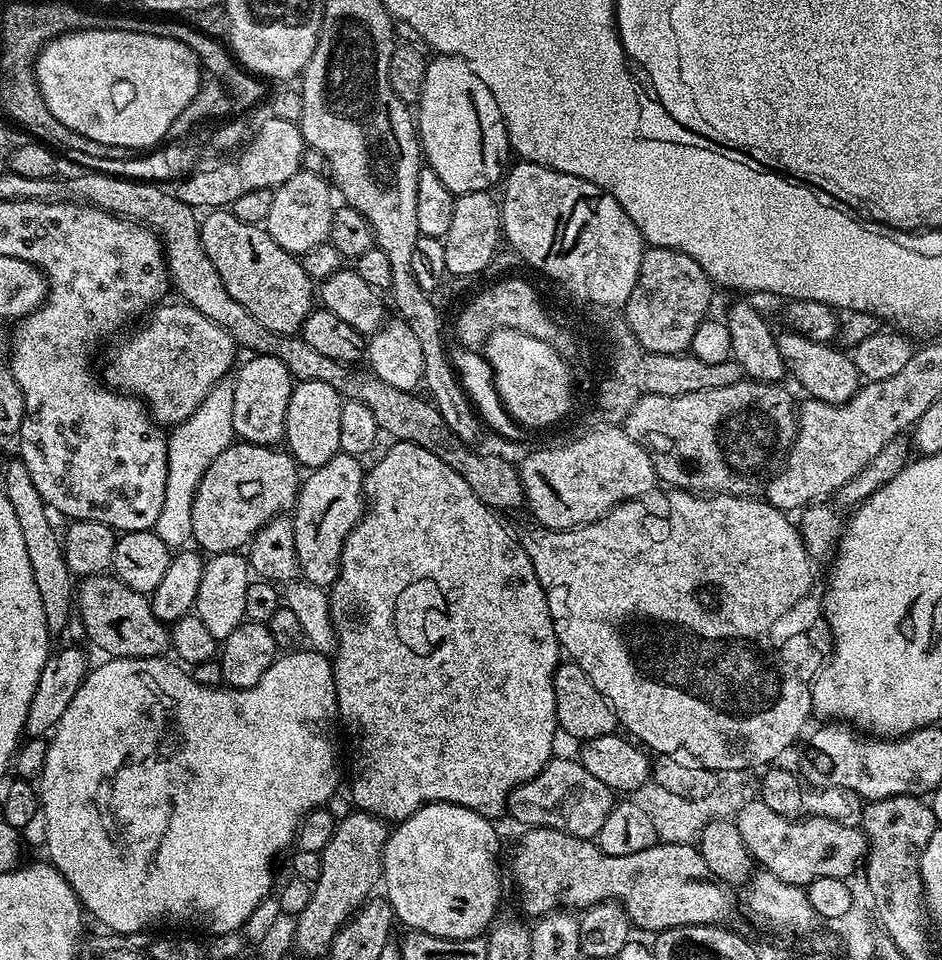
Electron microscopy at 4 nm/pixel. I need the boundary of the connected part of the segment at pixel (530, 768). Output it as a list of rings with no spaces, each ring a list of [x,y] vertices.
[[[396,442],[391,446],[393,448],[373,468],[369,467],[367,469],[364,478],[366,511],[354,526],[354,530],[346,538],[344,549],[342,550],[342,558],[340,559],[340,573],[336,581],[332,583],[331,589],[328,592],[329,614],[332,618],[332,628],[335,632],[335,649],[334,655],[331,657],[331,662],[332,677],[334,678],[334,686],[336,687],[336,711],[339,719],[343,723],[345,720],[353,728],[352,744],[356,747],[352,752],[353,758],[356,759],[352,764],[352,800],[356,803],[353,805],[359,811],[368,812],[371,816],[379,816],[385,822],[399,822],[404,820],[410,814],[414,814],[419,808],[427,804],[457,804],[458,806],[466,806],[483,816],[497,818],[496,816],[505,815],[508,807],[508,797],[515,792],[516,787],[538,775],[545,764],[553,759],[552,747],[556,744],[556,736],[558,737],[556,703],[554,702],[554,674],[556,673],[556,667],[562,663],[562,649],[558,638],[554,634],[552,615],[546,606],[546,594],[538,582],[538,574],[534,574],[534,566],[530,562],[526,550],[520,545],[519,539],[513,533],[511,536],[500,525],[499,518],[501,519],[501,517],[493,509],[487,508],[478,498],[478,494],[474,494],[472,487],[454,470],[450,470],[450,466],[446,466],[446,462],[442,462],[442,458],[430,454],[430,450],[422,450],[422,446],[407,442]]]

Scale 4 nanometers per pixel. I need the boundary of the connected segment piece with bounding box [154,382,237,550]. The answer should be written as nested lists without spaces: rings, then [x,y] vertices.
[[[221,382],[213,386],[210,394],[202,398],[202,406],[190,414],[181,424],[175,425],[168,436],[168,473],[166,474],[166,502],[162,502],[162,514],[158,514],[155,531],[162,542],[173,550],[185,547],[192,540],[192,507],[194,494],[202,482],[202,474],[237,439],[234,430],[234,390],[232,384]]]

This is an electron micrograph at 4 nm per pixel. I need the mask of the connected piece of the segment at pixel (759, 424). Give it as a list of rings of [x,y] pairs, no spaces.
[[[745,378],[734,386],[718,386],[718,390],[698,390],[694,394],[663,396],[644,394],[622,423],[626,435],[634,438],[650,454],[657,477],[672,490],[743,496],[752,498],[765,487],[768,467],[776,459],[787,457],[798,435],[798,404],[783,388],[783,383]]]

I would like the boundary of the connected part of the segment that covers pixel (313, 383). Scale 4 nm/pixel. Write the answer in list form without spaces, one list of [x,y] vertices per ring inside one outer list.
[[[301,380],[293,387],[290,406],[286,406],[283,443],[301,469],[321,468],[336,456],[340,451],[338,433],[341,419],[342,397],[334,390],[334,386],[326,386],[326,382],[317,380]]]

